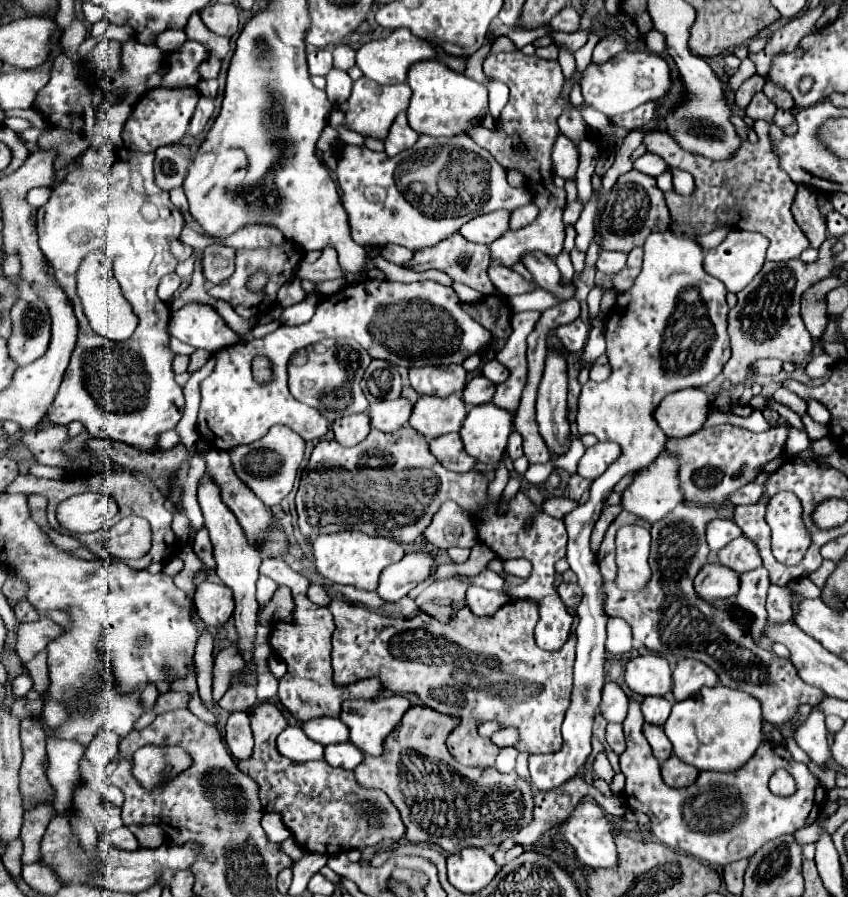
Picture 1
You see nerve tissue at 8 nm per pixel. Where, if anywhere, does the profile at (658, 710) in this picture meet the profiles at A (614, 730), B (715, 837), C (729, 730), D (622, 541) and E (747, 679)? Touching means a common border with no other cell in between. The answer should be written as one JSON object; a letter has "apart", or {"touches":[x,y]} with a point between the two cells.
{"A":"apart","B":{"touches":[642,713]},"C":{"touches":[668,716]},"D":"apart","E":"apart"}

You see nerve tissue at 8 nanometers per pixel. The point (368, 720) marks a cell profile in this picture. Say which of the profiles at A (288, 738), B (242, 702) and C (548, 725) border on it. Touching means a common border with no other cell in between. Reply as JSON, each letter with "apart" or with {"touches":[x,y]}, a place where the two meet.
{"A":"apart","B":"apart","C":{"touches":[395,694]}}

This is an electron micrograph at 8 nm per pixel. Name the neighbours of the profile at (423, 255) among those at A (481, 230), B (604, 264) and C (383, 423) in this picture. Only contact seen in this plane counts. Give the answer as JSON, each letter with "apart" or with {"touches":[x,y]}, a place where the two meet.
{"A":{"touches":[471,240]},"B":"apart","C":"apart"}

